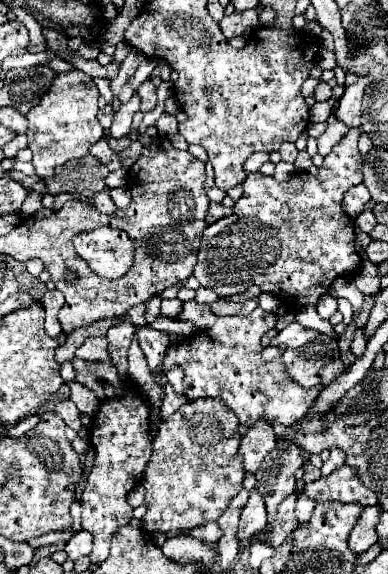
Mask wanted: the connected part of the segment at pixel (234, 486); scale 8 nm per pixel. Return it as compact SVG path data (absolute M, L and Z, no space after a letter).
M199 398L183 404L173 416L169 416L157 430L153 442L153 454L143 472L145 506L147 514L141 518L141 528L147 532L171 532L193 530L203 522L217 520L227 508L229 500L241 490L243 484L243 460L239 460L239 420L219 398Z

